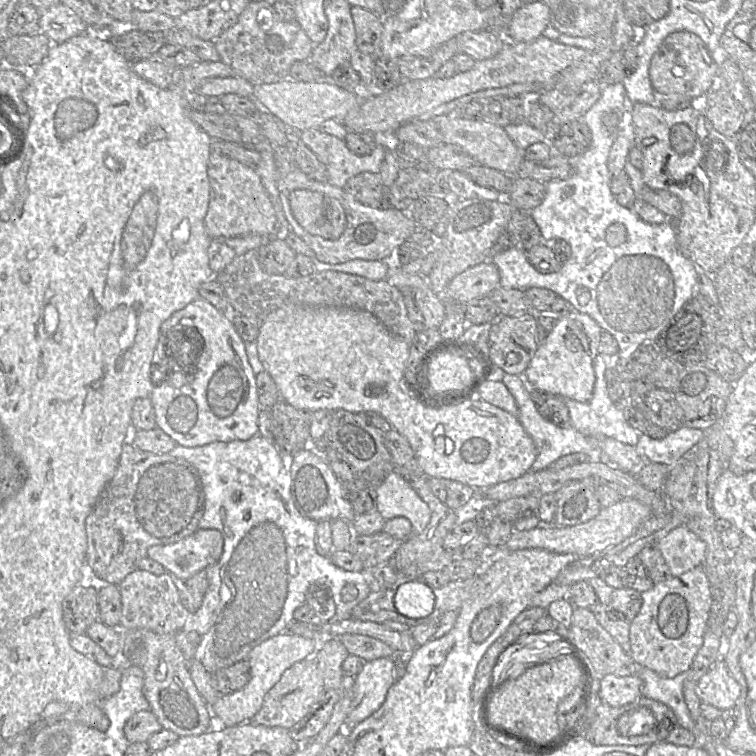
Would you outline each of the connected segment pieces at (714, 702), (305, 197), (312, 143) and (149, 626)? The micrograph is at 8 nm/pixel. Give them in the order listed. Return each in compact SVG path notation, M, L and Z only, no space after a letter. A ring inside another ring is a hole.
M723 659L717 660L699 679L696 693L701 702L723 711L732 709L740 696L740 685Z
M297 189L290 193L292 214L299 225L311 235L339 238L346 229L346 214L335 198L318 191Z
M310 128L300 132L300 140L326 166L328 183L343 188L346 182L361 172L380 173L390 142L381 140L367 155L357 155L349 150L345 140Z
M138 568L118 585L122 598L120 630L146 629L159 634L174 634L191 614L180 601L177 587L170 573L155 575Z

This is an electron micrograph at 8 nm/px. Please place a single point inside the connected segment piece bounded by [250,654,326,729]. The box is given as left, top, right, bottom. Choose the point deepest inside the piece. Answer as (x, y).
(301, 686)

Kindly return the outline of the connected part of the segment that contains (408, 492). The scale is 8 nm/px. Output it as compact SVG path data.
M392 471L376 488L376 509L385 519L405 517L412 525L411 536L419 535L428 525L431 510L407 481Z

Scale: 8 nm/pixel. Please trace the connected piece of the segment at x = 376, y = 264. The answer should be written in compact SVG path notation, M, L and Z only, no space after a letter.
M312 258L315 271L333 270L361 276L370 280L386 280L391 269L391 262L380 260L354 259L340 264L324 263Z

